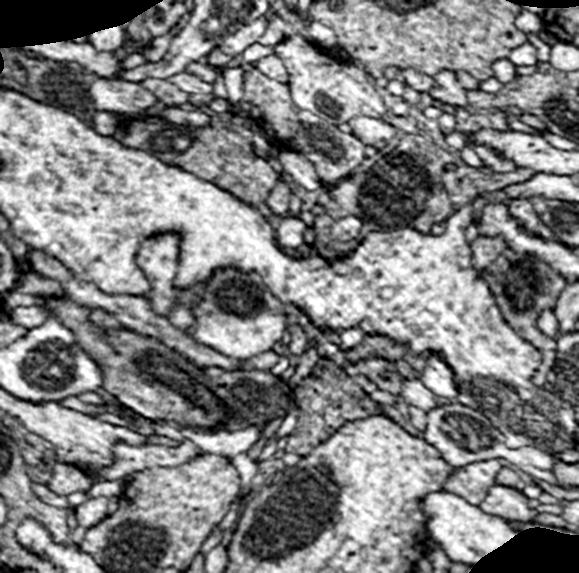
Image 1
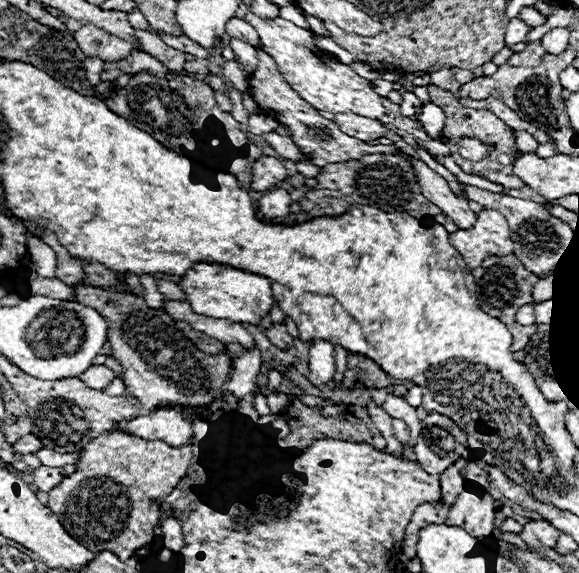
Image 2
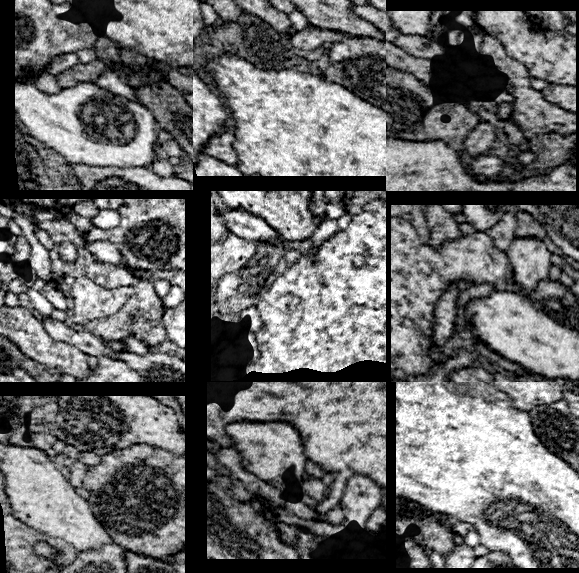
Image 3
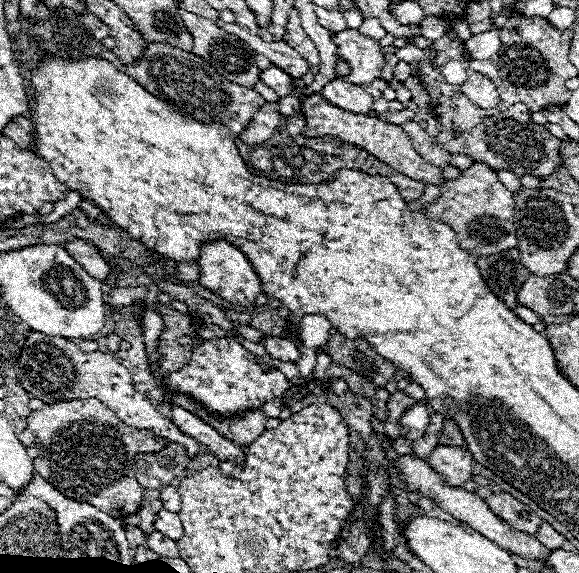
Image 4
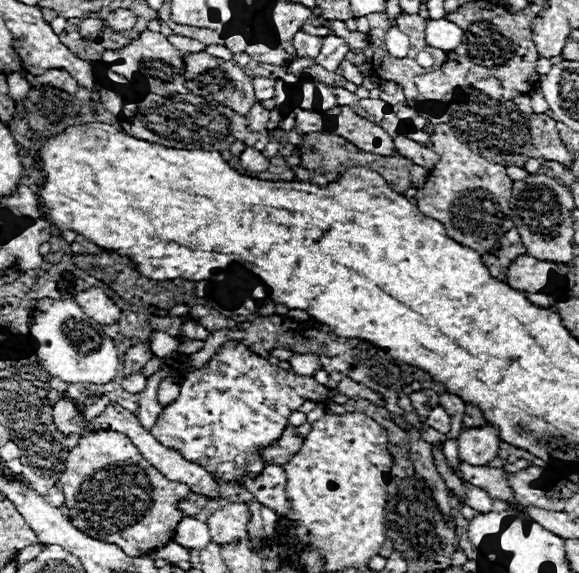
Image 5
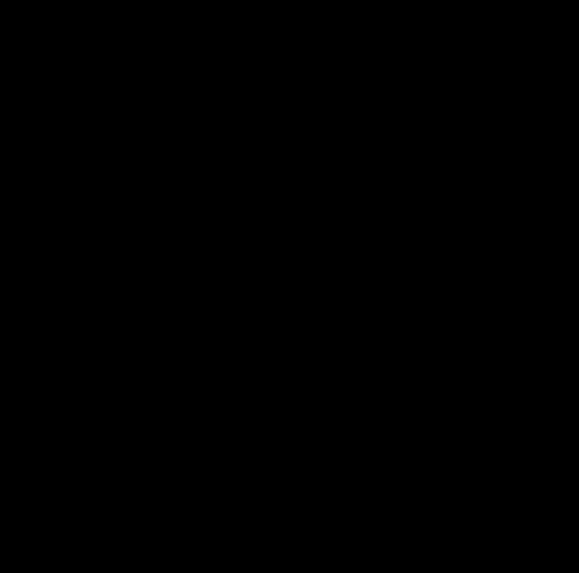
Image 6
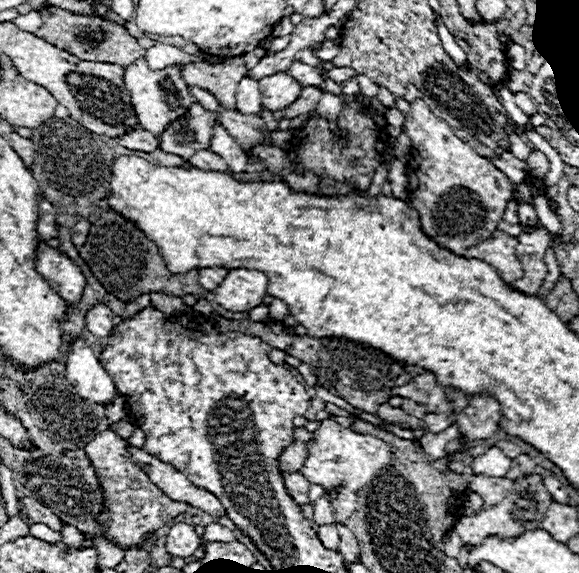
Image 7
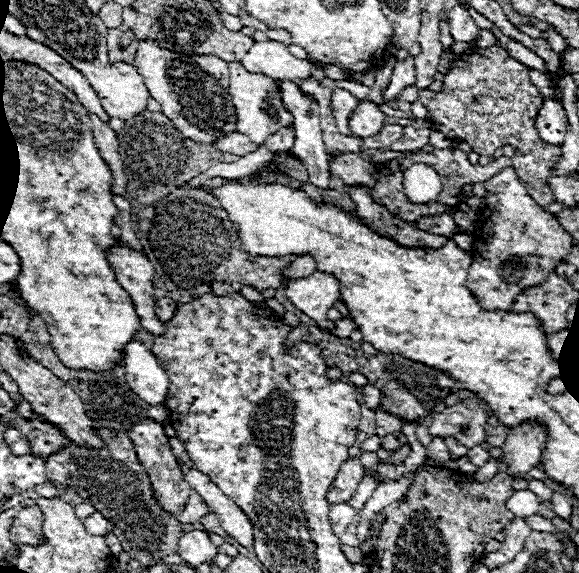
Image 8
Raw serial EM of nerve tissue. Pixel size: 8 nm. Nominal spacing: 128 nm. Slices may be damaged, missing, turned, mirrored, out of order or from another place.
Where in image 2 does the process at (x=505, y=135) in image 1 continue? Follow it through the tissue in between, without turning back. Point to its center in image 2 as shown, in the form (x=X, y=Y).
(x=562, y=175)

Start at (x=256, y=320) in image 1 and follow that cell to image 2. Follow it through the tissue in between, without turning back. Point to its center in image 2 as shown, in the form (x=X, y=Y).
(x=220, y=292)

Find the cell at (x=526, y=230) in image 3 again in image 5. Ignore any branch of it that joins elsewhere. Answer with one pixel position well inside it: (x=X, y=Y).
(x=473, y=417)

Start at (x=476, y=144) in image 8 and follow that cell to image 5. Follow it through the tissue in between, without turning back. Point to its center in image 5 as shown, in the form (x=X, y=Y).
(x=496, y=129)

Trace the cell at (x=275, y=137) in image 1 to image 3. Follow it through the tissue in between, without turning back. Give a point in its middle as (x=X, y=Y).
(x=534, y=114)

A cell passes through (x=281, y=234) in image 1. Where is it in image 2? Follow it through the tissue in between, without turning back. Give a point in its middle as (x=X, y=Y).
(x=275, y=206)

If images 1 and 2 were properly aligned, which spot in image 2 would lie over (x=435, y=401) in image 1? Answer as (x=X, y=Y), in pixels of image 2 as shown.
(x=412, y=405)

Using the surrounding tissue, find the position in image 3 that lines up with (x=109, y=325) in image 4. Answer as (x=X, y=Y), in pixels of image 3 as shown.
(x=177, y=154)

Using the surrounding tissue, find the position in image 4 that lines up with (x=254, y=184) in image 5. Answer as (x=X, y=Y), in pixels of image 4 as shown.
(x=263, y=179)

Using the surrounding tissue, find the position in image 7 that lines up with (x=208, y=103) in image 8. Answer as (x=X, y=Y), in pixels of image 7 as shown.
(x=121, y=116)

